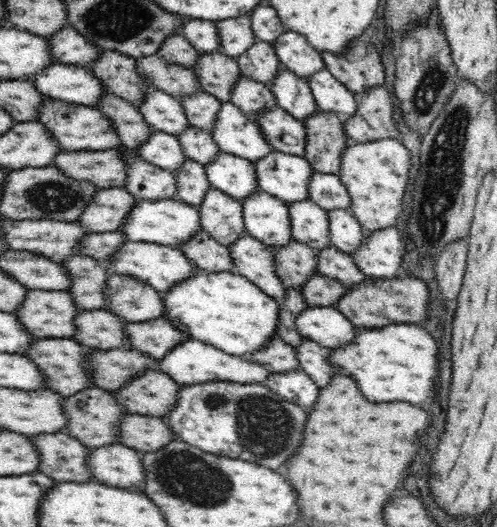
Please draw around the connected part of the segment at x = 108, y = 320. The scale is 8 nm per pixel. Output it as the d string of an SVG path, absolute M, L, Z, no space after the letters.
M106 309L79 310L74 317L74 339L82 345L95 349L118 349L129 347L124 327L129 321Z

